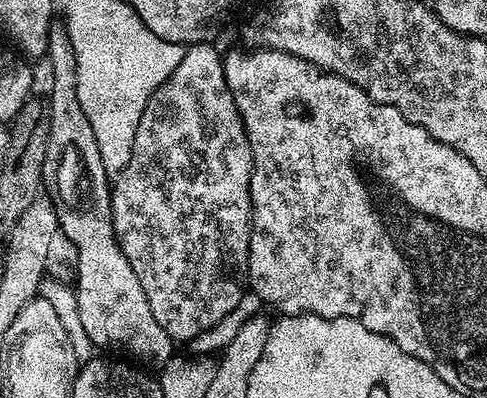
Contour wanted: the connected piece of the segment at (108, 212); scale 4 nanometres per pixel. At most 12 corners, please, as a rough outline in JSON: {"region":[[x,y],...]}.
{"region":[[49,26],[44,187],[77,247],[78,327],[145,368],[174,356],[116,240],[110,177]]}

